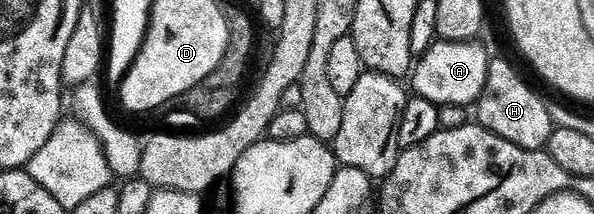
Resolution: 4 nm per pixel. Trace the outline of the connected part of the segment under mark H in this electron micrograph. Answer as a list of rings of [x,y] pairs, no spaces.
[[[490,61],[485,90],[475,103],[476,121],[486,130],[524,150],[545,150],[555,122],[545,102],[505,62]]]

